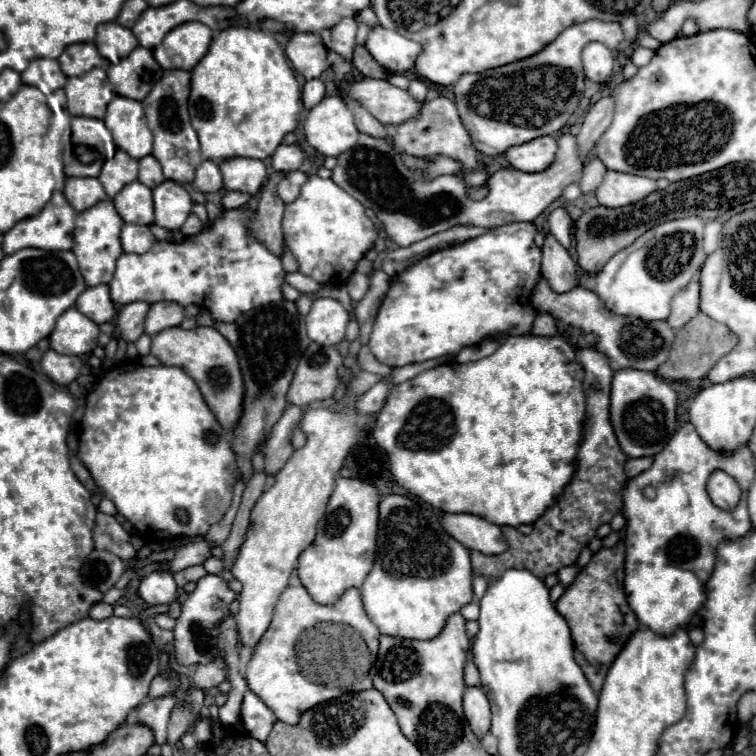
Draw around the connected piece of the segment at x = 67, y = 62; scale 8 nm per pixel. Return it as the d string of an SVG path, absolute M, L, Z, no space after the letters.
M90 42L88 44L70 44L62 52L58 62L66 76L84 76L92 68L104 64L102 56L96 52L96 46Z

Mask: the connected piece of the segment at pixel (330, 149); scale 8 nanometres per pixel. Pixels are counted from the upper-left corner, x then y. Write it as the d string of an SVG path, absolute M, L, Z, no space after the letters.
M326 96L308 112L304 134L308 144L324 156L340 156L340 152L356 144L360 132L344 100L340 96Z

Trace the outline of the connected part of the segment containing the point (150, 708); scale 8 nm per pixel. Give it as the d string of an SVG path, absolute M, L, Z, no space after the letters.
M166 694L162 698L150 700L148 704L142 704L138 710L138 722L152 728L152 732L156 736L156 744L166 742L166 724L168 724L174 702L176 702L174 696Z

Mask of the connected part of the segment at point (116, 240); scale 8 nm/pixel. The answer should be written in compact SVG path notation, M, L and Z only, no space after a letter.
M104 200L104 202L96 204L96 206L80 212L76 216L72 252L76 254L76 260L80 264L80 272L82 272L88 286L108 284L112 280L116 260L122 254L122 246L120 246L120 228L122 228L122 224L124 222L120 220L112 200Z

